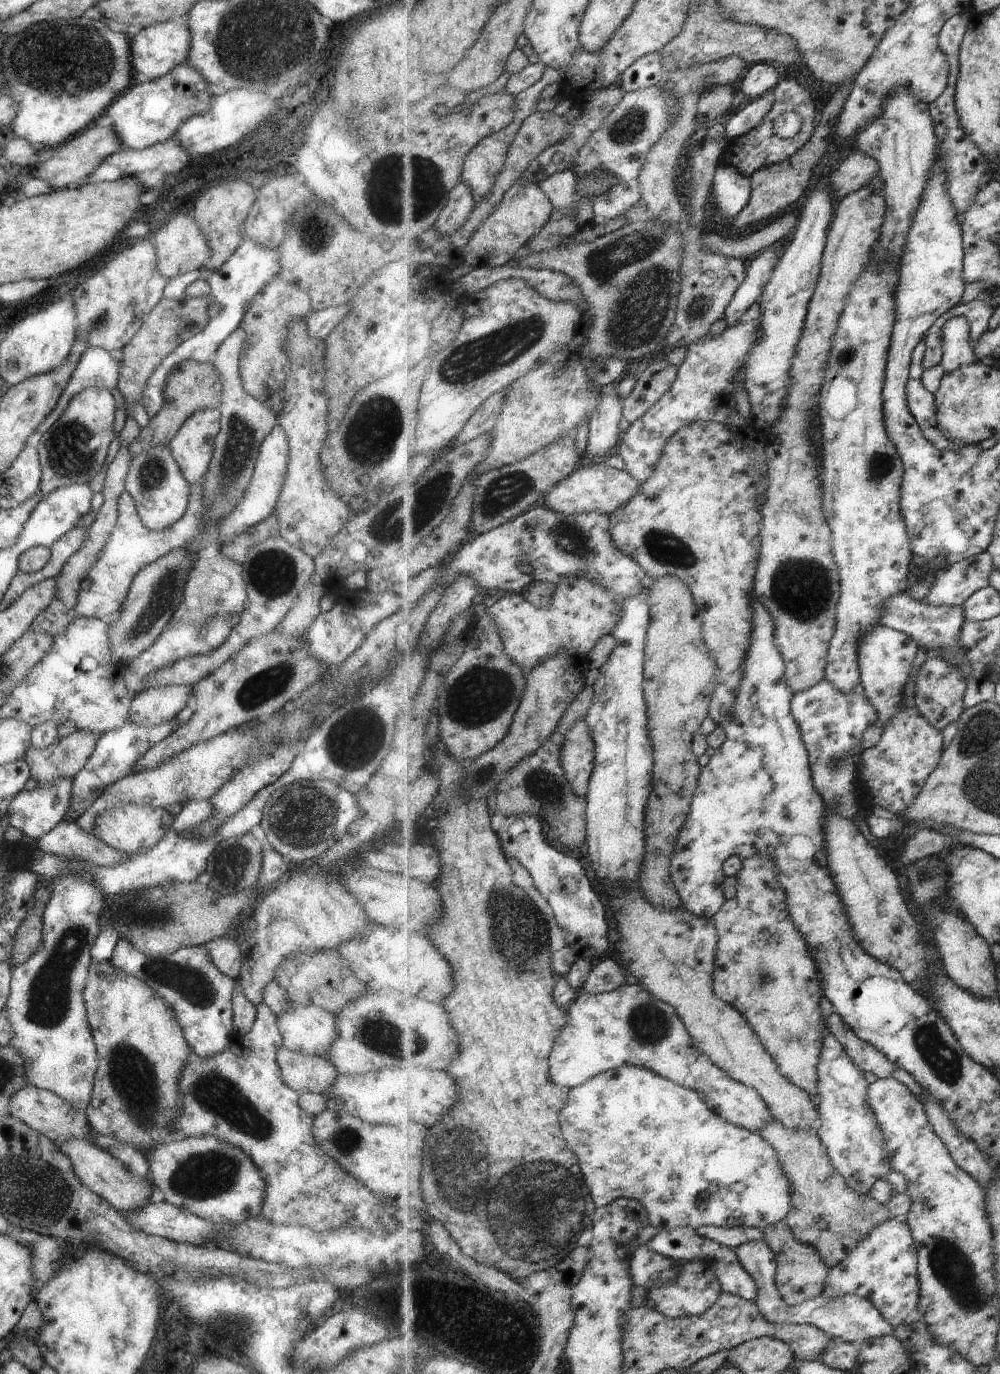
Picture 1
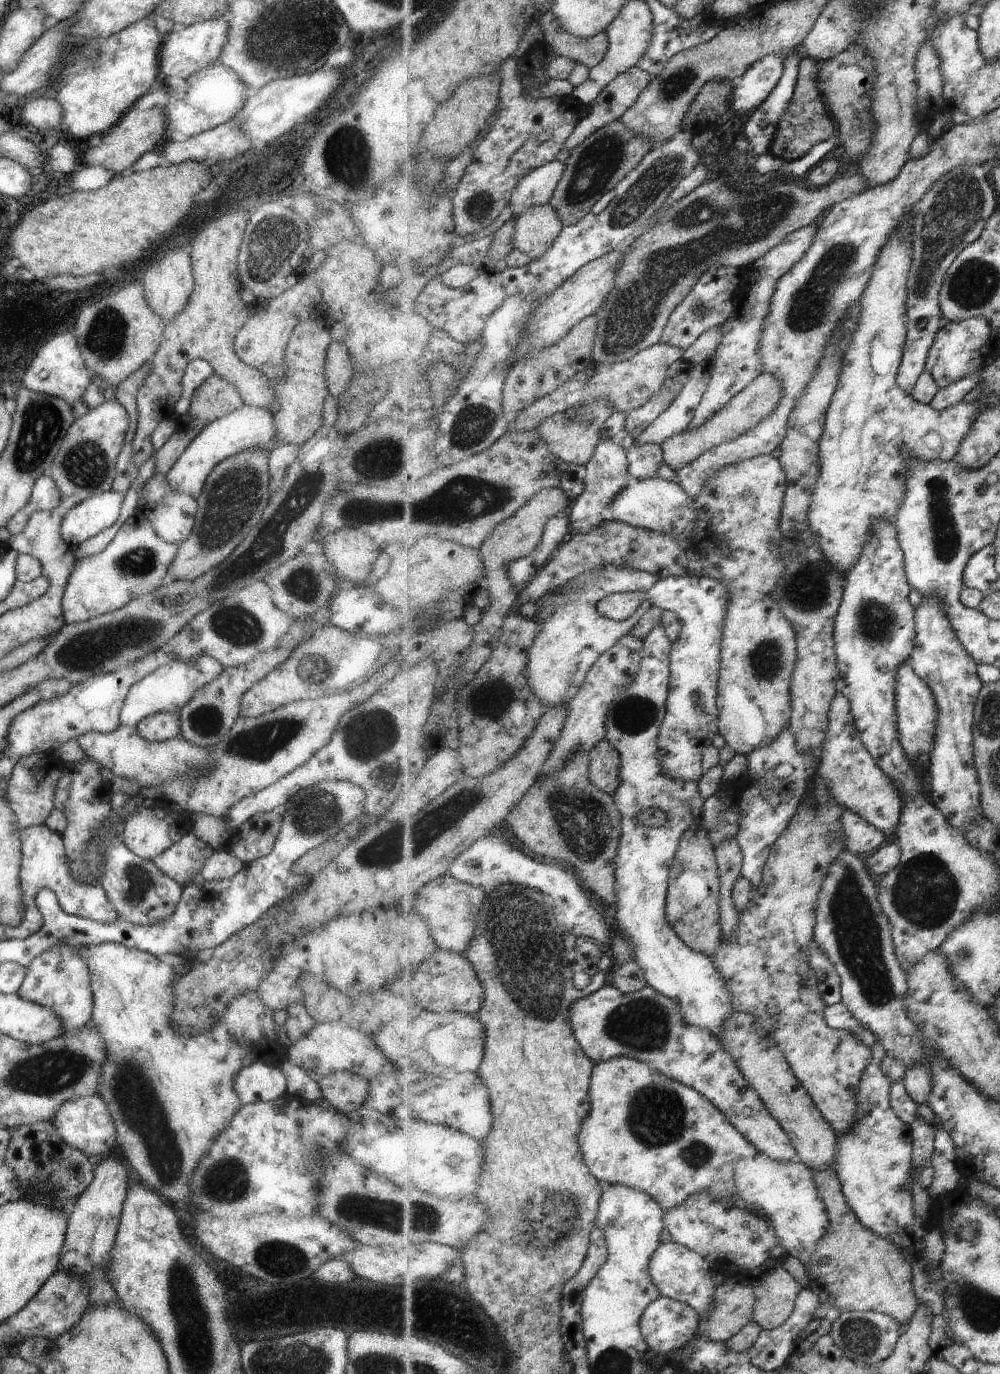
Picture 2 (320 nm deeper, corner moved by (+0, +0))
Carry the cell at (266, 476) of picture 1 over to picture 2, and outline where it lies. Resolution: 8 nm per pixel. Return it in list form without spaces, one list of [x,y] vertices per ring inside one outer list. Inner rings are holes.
[[[136,511],[119,526],[101,552],[75,559],[60,600],[64,622],[84,621],[111,612],[145,592],[153,592],[161,586],[177,547],[177,543],[165,542],[157,536],[149,522]]]

